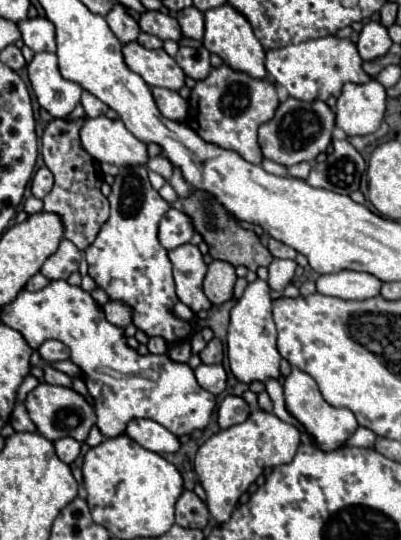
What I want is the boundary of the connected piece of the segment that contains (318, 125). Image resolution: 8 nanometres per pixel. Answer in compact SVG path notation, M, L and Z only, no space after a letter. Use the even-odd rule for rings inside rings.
M288 97L284 103L280 103L280 107L276 109L276 115L268 123L260 125L258 143L266 159L272 159L284 167L290 167L302 161L310 163L320 153L324 153L332 143L334 125L336 125L336 115L324 101L316 99L312 103L304 103L294 97Z

